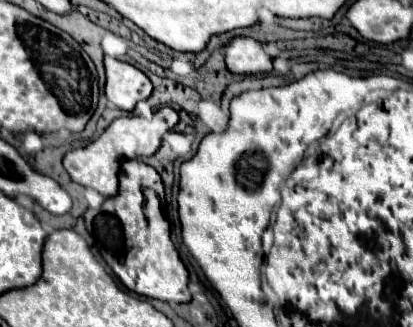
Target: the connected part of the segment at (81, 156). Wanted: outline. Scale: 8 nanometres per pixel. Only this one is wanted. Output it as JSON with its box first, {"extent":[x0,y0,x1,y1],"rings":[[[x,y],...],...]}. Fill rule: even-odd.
{"extent":[64,107,178,197],"rings":[[[160,107],[152,119],[128,115],[112,121],[104,133],[88,143],[86,147],[72,149],[64,155],[64,169],[72,177],[72,181],[96,189],[104,197],[112,197],[118,193],[118,169],[124,159],[136,159],[136,157],[150,157],[158,147],[162,135],[172,129],[178,123],[178,113],[172,107]]]}

